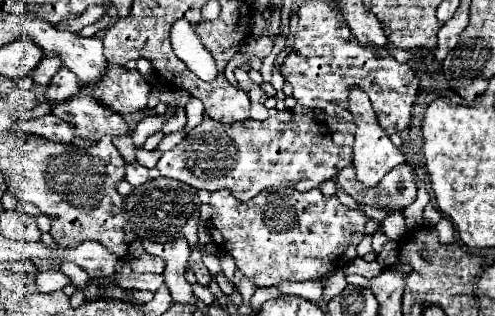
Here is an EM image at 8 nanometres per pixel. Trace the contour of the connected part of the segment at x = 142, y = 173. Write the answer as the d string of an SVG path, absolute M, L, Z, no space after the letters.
M126 164L126 182L130 182L132 186L142 186L142 184L150 182L148 168L144 168L140 164Z

